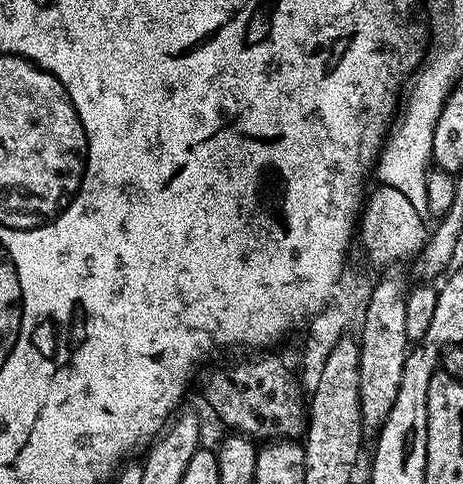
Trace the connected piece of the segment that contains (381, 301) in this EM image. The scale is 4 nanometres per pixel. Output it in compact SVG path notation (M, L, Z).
M401 264L391 265L381 272L381 279L374 283L370 301L363 312L364 325L359 340L360 405L363 428L376 431L386 420L396 394L400 389L408 344L406 345L405 296L408 289L406 275Z

